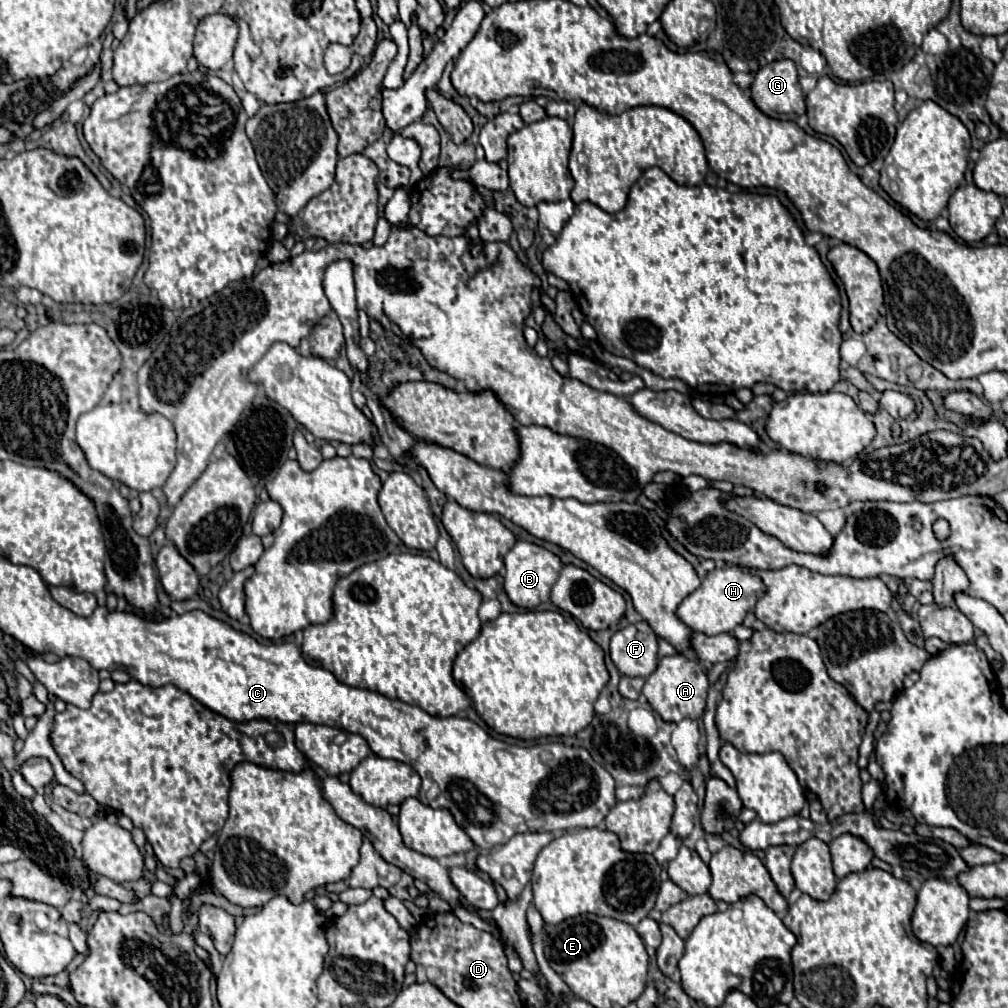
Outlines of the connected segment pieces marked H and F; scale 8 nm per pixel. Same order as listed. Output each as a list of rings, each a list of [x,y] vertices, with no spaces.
[[[736,565],[716,567],[706,575],[702,585],[680,603],[676,615],[684,625],[688,625],[696,633],[704,633],[708,637],[730,633],[736,625],[742,623],[744,615],[756,605],[756,601],[764,595],[764,591],[766,591],[764,583],[752,571]]]
[[[644,621],[628,625],[612,635],[610,657],[622,675],[646,679],[658,663],[658,639]]]

